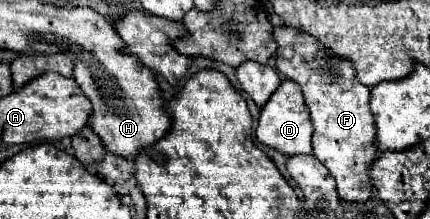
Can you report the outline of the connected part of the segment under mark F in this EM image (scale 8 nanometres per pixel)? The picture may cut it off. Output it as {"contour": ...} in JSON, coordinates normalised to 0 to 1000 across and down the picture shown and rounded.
{"contour":[[[644,123],[635,132],[640,187],[644,187],[644,324],[658,333],[667,361],[691,370],[709,470],[723,516],[723,562],[728,562],[728,708],[765,772],[765,790],[779,808],[784,836],[784,881],[788,909],[807,927],[849,927],[863,909],[863,836],[858,836],[858,744],[877,717],[877,671],[872,671],[872,553],[858,507],[858,397],[840,388],[826,352],[826,315],[812,279],[793,269],[779,251],[765,215],[747,205],[728,160],[672,132],[672,123]]]}

